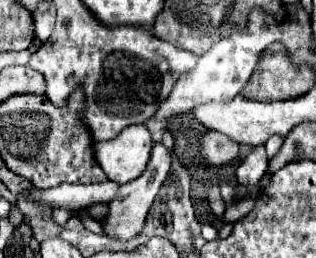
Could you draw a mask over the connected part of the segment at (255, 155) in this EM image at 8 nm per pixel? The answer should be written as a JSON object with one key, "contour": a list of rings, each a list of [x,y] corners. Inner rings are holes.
{"contour":[[[262,145],[254,147],[246,159],[240,161],[240,167],[236,171],[236,177],[238,177],[238,183],[240,185],[256,185],[264,171],[268,167],[268,157],[266,157],[266,149]]]}

